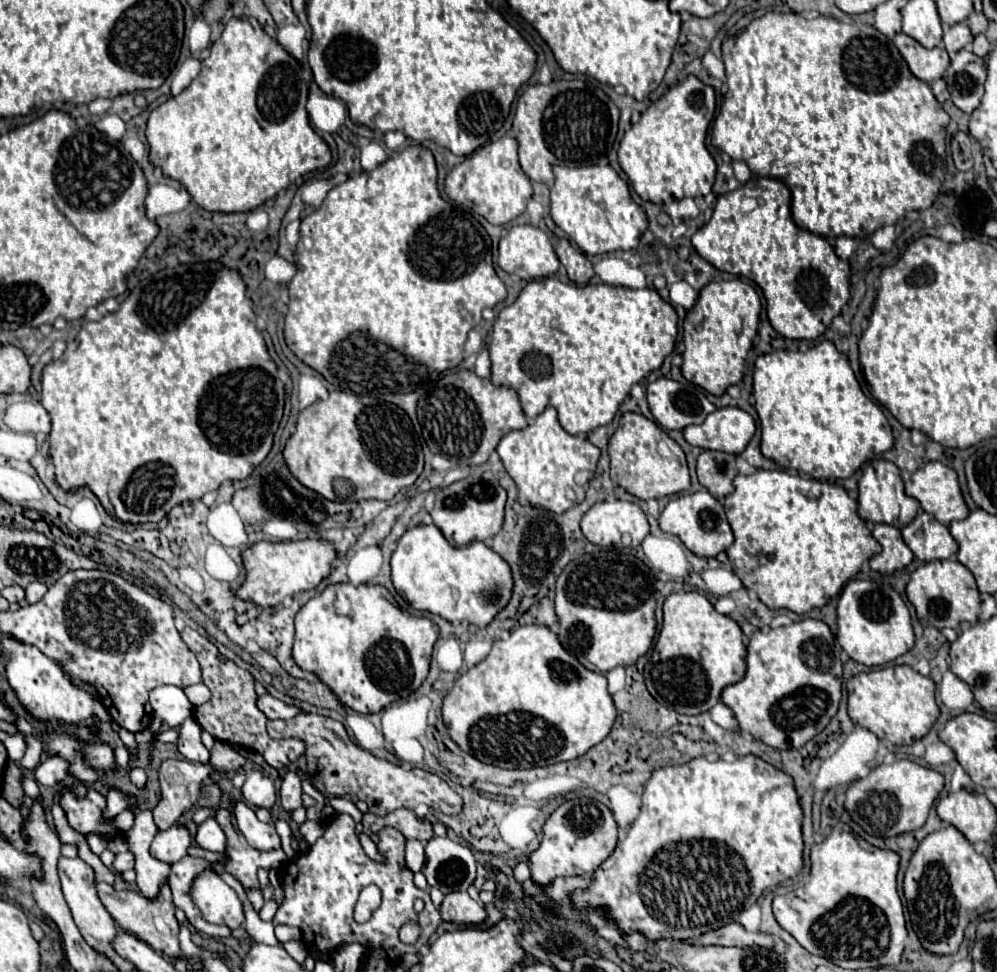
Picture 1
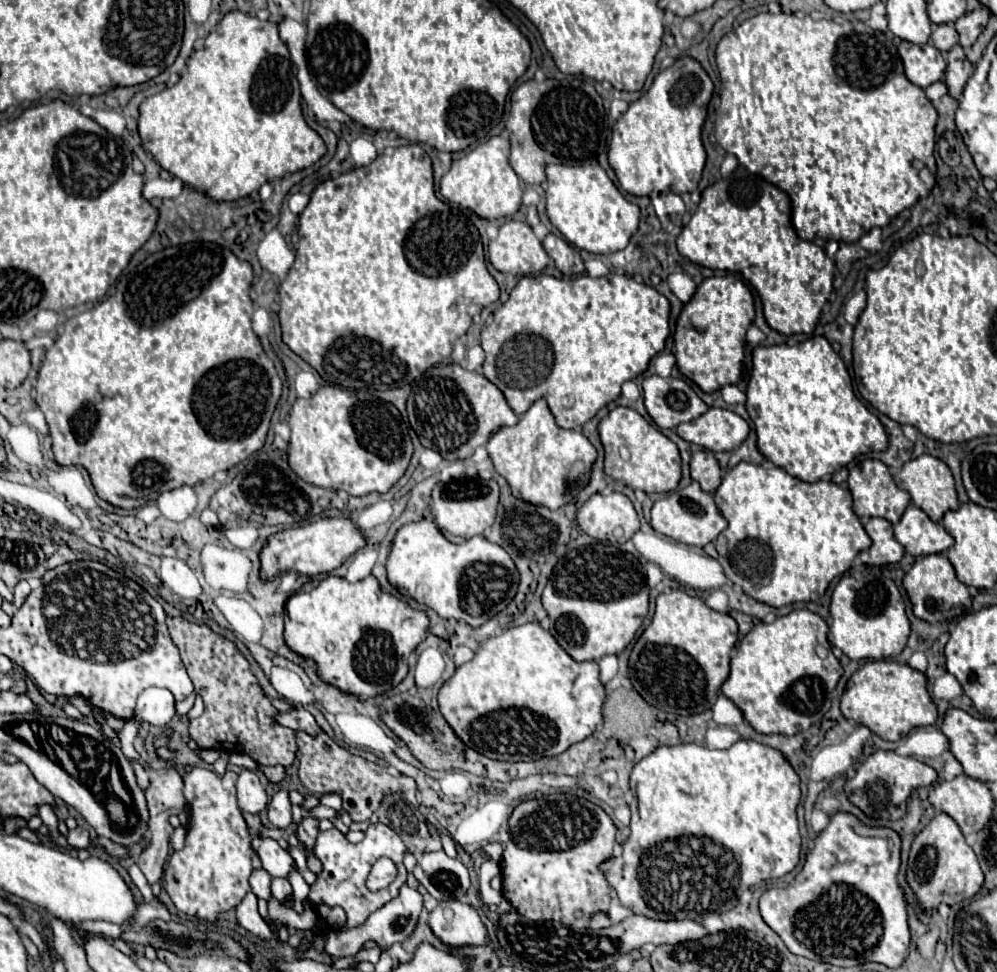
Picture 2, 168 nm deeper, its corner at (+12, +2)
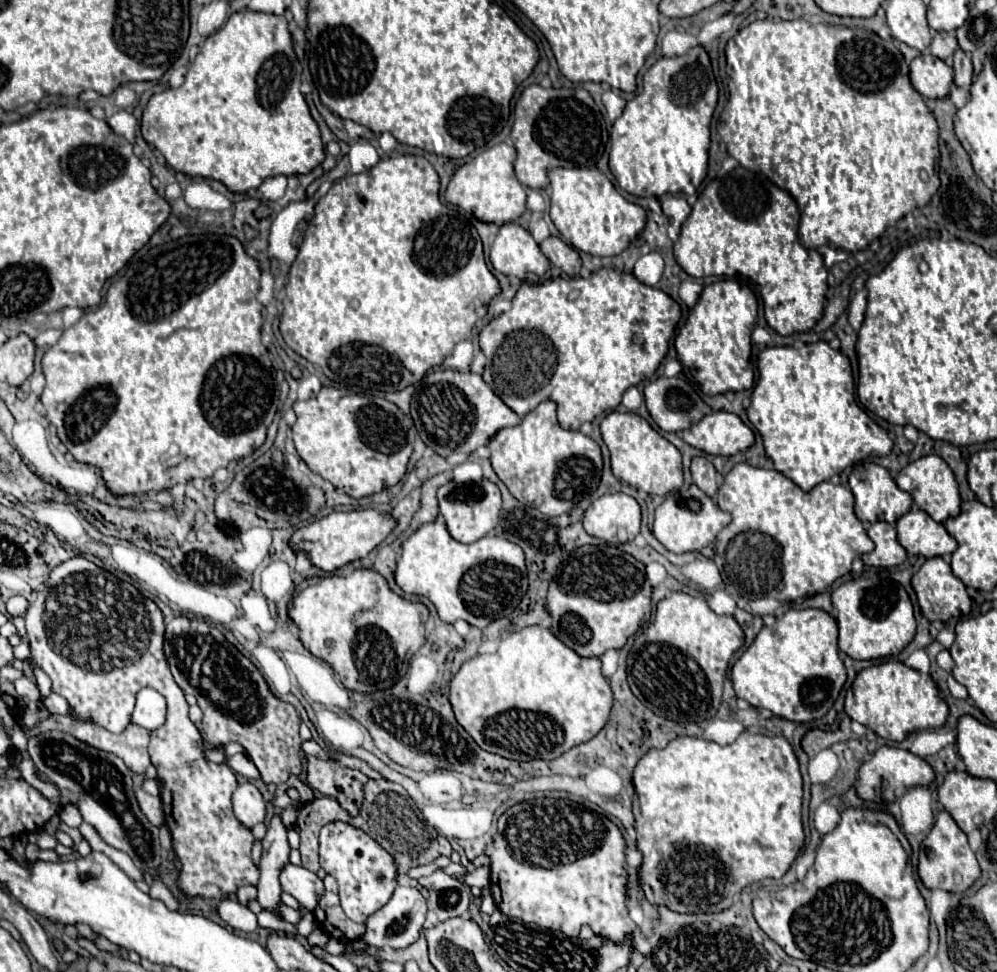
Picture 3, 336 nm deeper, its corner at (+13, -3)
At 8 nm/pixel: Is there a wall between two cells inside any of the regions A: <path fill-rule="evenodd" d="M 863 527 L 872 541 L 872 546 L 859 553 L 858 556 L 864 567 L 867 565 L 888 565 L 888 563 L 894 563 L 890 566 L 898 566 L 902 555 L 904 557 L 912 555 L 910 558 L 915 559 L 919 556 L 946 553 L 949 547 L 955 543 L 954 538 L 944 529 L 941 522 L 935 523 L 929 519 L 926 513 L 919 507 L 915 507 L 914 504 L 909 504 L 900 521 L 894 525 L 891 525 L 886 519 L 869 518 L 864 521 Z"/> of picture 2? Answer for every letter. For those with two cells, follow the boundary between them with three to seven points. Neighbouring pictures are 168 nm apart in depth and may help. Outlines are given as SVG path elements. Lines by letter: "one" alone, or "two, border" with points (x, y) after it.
A: two, border (893, 525), (893, 537), (906, 554)

